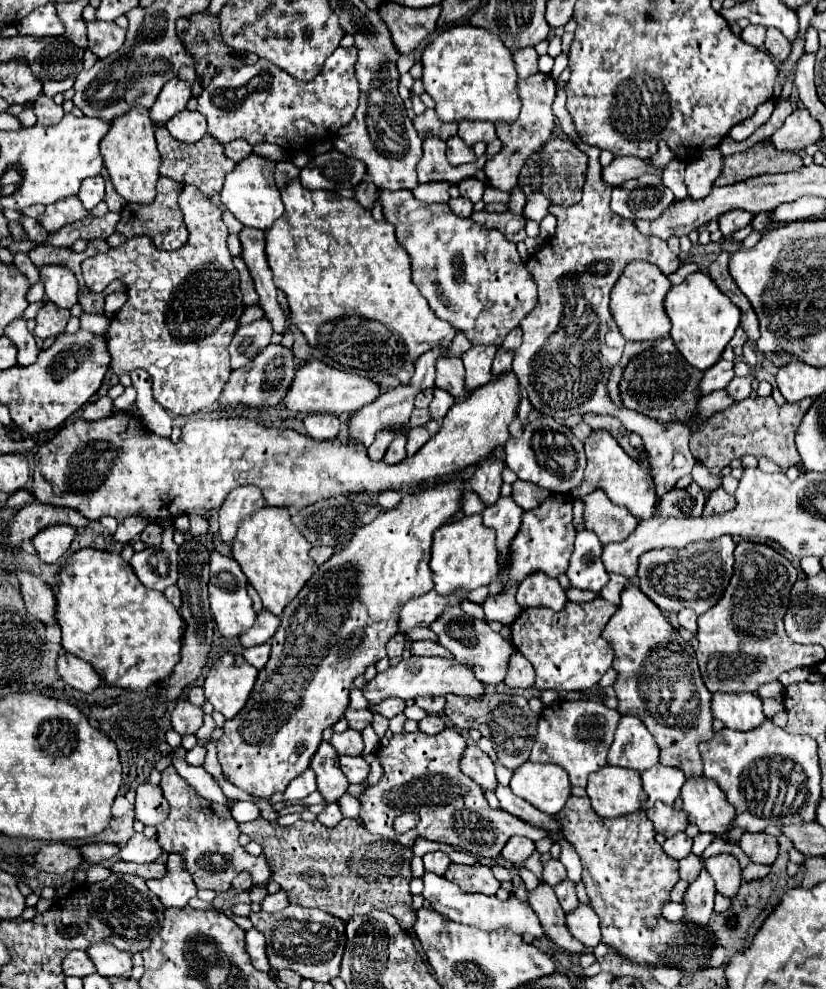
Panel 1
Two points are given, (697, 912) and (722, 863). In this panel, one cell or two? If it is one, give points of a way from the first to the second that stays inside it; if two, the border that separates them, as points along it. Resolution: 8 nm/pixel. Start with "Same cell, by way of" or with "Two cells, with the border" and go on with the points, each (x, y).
Two cells, with the border (704, 865), (706, 866), (708, 873), (712, 876), (717, 892)

